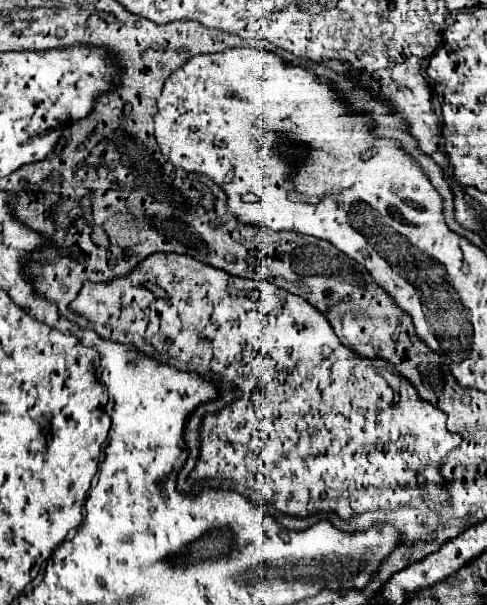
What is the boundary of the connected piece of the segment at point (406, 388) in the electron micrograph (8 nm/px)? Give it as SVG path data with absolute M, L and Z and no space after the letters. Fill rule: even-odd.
M154 254L124 278L108 284L86 282L70 308L90 322L104 322L112 330L140 334L162 356L178 358L194 366L194 370L186 372L202 374L206 368L204 362L212 362L212 366L216 366L216 376L220 378L222 374L220 382L236 388L238 400L234 404L204 418L200 458L190 474L190 480L222 478L242 482L247 488L263 492L265 501L274 499L276 510L296 520L284 522L283 527L288 530L306 530L316 522L331 517L330 523L342 532L366 531L374 527L369 525L373 524L374 518L367 517L364 509L358 510L358 516L352 520L343 520L352 518L354 504L360 496L374 494L374 499L369 500L369 504L373 504L369 507L372 511L376 510L372 509L374 506L378 509L380 504L391 502L397 510L418 510L422 530L436 526L436 514L430 512L425 499L420 502L412 500L418 494L414 490L420 490L422 498L430 498L432 502L448 502L448 488L438 472L438 466L442 456L462 442L460 436L446 430L446 414L430 402L420 400L418 392L410 388L410 382L404 380L392 364L378 358L360 358L350 352L350 348L342 346L328 320L306 300L268 282L230 276L186 254ZM384 490L402 490L402 494L410 496L408 502L411 502L411 507L395 502L394 494L378 494Z

